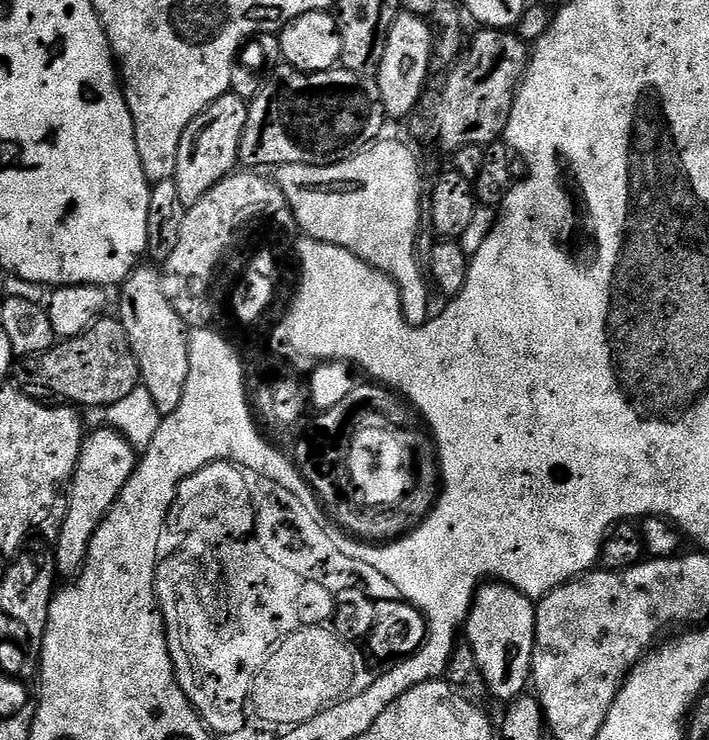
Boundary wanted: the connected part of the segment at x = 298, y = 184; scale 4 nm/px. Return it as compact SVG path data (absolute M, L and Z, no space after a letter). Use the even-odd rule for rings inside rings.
M381 138L337 164L279 165L274 179L294 214L296 228L304 231L301 233L305 237L350 250L392 279L400 292L408 324L420 328L429 320L433 311L428 297L430 284L421 257L416 257L416 239L420 236L420 164L406 145Z

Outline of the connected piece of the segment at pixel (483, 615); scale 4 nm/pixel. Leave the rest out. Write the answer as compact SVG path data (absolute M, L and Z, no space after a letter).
M485 582L472 599L467 628L466 643L473 648L477 669L489 693L503 702L511 702L525 695L532 678L536 637L536 604L533 597L514 590L509 584Z

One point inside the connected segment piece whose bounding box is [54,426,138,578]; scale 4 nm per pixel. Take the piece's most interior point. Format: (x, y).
(107, 460)

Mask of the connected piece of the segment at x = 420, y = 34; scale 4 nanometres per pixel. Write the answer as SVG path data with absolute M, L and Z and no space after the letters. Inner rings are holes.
M400 11L394 18L394 26L386 38L386 54L382 54L382 66L376 71L375 82L382 94L384 115L389 121L404 120L420 102L428 71L433 71L432 25L425 17Z

